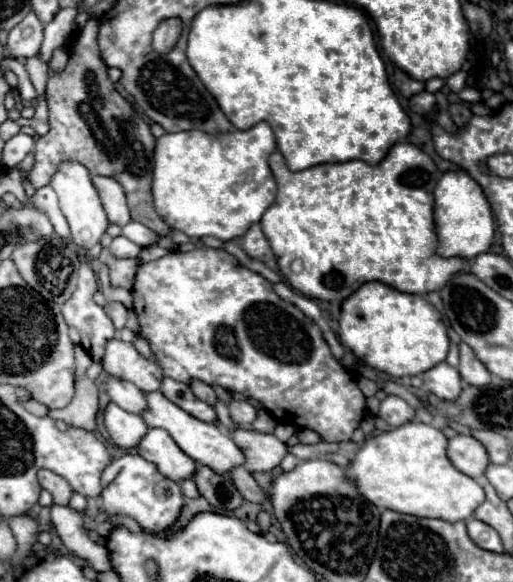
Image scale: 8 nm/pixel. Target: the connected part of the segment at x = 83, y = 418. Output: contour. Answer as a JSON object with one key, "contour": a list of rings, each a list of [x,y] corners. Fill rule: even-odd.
{"contour":[[[75,345],[75,395],[73,395],[73,401],[63,409],[55,409],[53,413],[49,411],[49,417],[55,421],[63,421],[69,427],[95,431],[97,429],[99,391],[97,391],[97,383],[85,375],[89,365],[91,365],[91,355],[81,345]]]}

